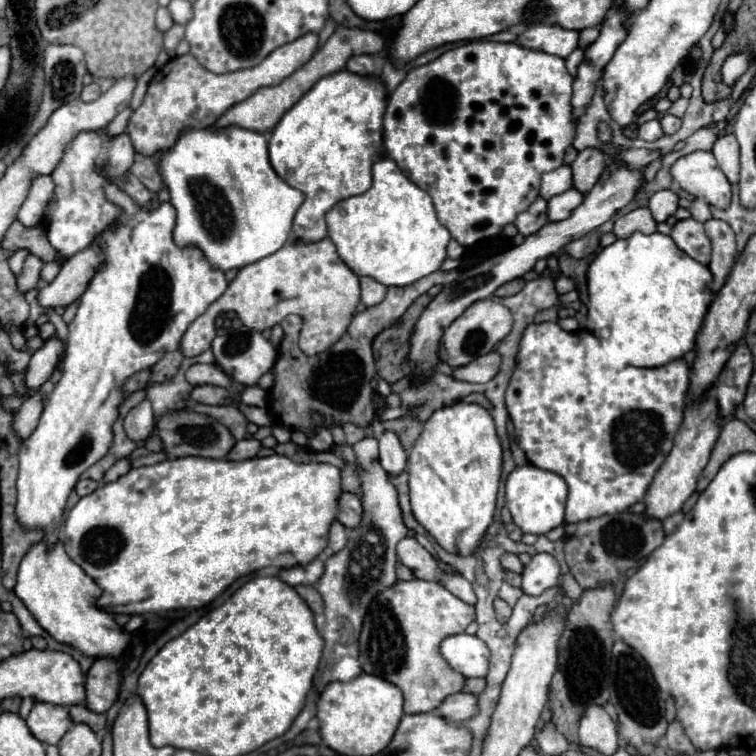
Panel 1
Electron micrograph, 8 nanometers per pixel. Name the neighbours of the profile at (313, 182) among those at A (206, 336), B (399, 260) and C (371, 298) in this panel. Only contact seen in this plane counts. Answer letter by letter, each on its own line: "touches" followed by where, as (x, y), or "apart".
A: touches (309, 242)
B: touches (335, 204)
C: apart

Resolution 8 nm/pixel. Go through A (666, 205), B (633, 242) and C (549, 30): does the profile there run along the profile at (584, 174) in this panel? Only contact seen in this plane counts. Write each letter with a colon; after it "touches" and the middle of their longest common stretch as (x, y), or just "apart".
A: apart
B: apart
C: apart

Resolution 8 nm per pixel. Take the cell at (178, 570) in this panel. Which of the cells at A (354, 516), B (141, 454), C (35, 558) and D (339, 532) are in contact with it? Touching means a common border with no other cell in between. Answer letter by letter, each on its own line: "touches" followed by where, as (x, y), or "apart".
A: touches (337, 505)
B: touches (150, 464)
C: touches (88, 575)
D: touches (327, 537)

